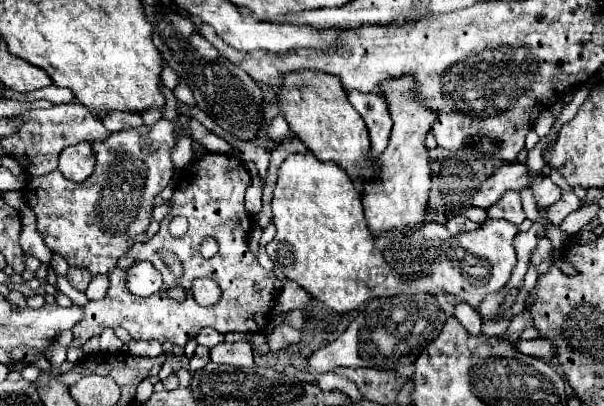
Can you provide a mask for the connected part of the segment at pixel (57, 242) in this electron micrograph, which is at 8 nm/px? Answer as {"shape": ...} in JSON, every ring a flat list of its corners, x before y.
{"shape":[[175,121,123,129,111,133,107,141,91,143,97,161,93,177,87,181,67,181,59,171,31,177,23,189,23,197,37,215,37,229,45,245,53,253,61,253,71,267,83,267,91,275,109,275,117,259,127,255,133,239,145,233,151,223,153,199,175,173,171,163,175,141]]}

